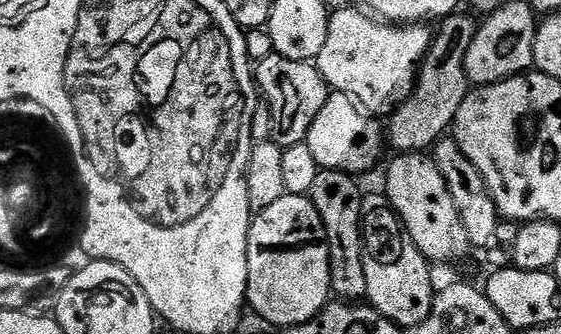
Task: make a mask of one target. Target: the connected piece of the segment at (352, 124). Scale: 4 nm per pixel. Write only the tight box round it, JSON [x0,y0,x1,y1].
[304,92,384,175]

